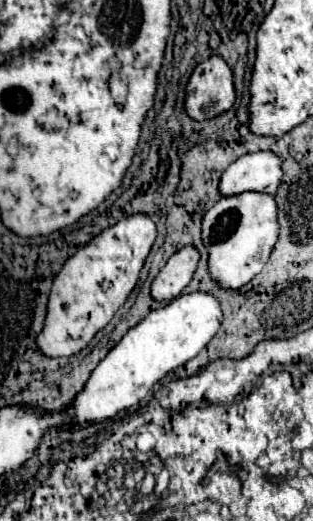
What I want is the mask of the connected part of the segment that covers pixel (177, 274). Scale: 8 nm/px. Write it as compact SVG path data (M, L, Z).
M191 245L173 253L151 283L151 297L155 301L171 301L179 297L181 291L189 285L197 261L199 261L199 253Z

